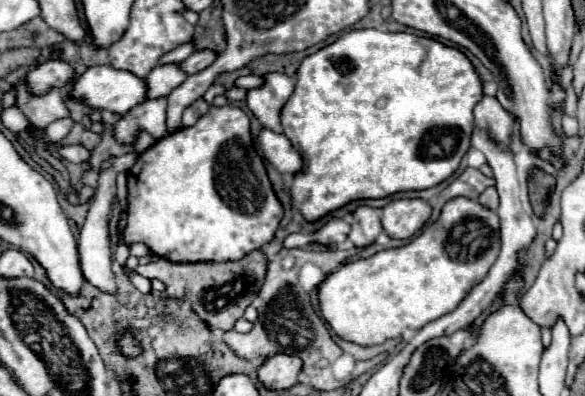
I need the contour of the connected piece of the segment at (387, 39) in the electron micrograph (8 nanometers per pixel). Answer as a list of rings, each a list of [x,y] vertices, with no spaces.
[[[346,32],[336,42],[302,60],[294,94],[280,112],[284,134],[304,162],[290,186],[292,206],[304,220],[316,222],[354,200],[376,200],[444,182],[456,172],[470,148],[470,134],[474,130],[472,108],[480,98],[482,80],[468,58],[456,48],[406,32]]]

